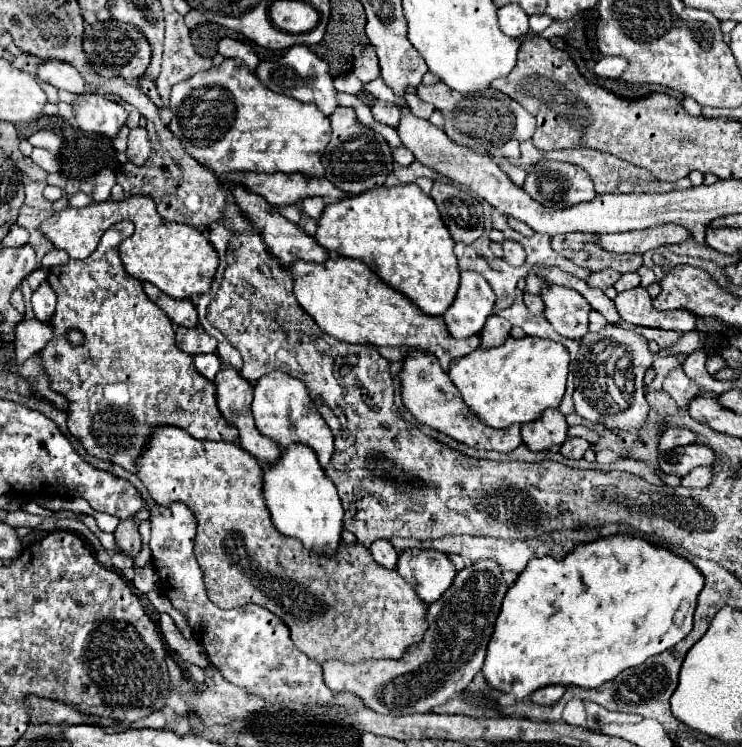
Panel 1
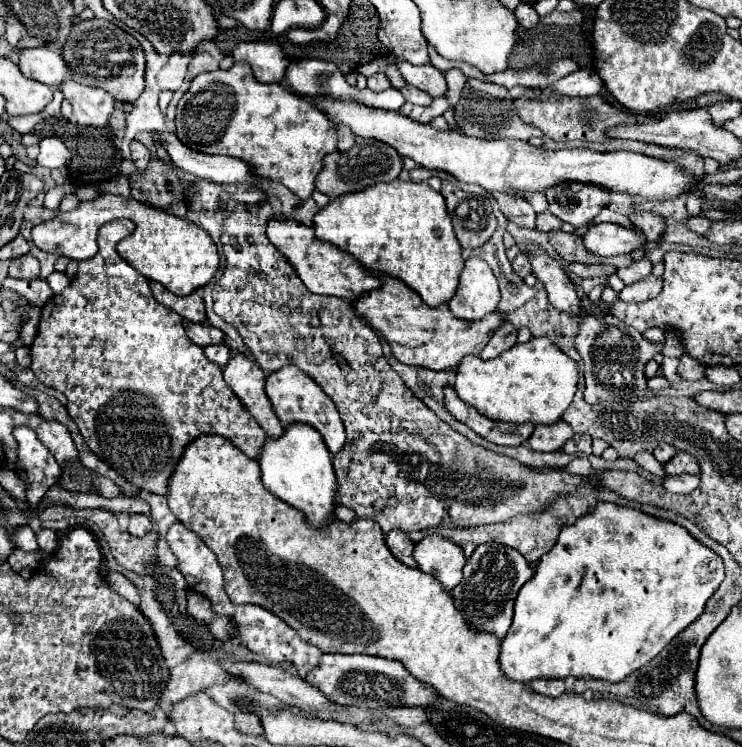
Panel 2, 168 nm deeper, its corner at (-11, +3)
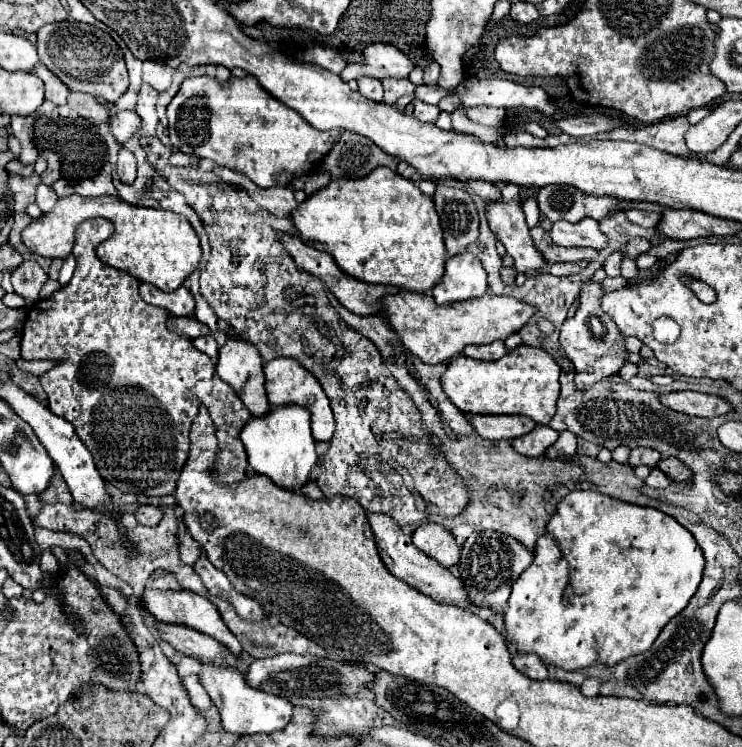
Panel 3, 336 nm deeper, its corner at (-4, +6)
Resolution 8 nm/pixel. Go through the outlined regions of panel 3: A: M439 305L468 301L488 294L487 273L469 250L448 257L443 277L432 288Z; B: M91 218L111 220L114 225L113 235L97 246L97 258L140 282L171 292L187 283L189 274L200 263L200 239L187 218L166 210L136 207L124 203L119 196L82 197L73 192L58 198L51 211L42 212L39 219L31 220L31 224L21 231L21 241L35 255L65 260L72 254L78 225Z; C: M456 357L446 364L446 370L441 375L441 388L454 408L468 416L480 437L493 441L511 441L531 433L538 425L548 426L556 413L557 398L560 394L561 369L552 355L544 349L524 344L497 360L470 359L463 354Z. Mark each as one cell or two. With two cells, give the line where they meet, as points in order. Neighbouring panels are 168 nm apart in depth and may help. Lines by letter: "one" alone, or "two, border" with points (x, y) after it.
A: one
B: one
C: two, border (468, 416), (518, 413), (532, 418), (538, 424)

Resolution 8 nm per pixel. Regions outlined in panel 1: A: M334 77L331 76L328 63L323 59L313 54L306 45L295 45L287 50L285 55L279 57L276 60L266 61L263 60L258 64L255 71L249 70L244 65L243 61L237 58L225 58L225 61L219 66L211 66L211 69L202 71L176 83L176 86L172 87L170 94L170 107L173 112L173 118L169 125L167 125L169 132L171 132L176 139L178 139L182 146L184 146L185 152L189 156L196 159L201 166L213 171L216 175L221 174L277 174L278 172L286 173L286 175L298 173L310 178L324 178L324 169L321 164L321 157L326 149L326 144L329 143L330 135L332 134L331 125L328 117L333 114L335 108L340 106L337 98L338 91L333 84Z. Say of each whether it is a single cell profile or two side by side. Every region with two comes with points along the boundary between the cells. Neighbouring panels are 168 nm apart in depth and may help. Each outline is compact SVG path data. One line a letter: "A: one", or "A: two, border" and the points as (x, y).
A: two, border (254, 71), (254, 74), (271, 90), (286, 94), (300, 102), (311, 102), (327, 117)

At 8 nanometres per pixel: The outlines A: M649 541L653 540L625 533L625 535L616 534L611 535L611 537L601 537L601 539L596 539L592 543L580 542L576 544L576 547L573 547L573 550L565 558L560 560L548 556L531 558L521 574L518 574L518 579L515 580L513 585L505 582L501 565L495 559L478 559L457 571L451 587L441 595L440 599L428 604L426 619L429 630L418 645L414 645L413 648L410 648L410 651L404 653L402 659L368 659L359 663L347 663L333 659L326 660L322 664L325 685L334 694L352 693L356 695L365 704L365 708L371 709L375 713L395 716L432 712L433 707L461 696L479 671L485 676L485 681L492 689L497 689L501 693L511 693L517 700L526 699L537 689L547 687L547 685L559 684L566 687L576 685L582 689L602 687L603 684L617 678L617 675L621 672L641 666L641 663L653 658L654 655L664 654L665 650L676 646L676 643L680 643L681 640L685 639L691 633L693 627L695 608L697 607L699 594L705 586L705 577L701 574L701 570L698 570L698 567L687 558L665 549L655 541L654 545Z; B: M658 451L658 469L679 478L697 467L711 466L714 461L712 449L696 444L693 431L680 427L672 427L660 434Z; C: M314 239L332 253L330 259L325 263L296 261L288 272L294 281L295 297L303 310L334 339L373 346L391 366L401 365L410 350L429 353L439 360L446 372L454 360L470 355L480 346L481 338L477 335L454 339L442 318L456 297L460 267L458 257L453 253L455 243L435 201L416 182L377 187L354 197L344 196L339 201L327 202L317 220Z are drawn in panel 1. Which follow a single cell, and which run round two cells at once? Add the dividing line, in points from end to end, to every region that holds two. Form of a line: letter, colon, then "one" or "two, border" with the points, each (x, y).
A: two, border (510, 585), (502, 598), (499, 612), (494, 620), (494, 627), (485, 651), (482, 671)
B: two, border (695, 444), (684, 444), (659, 453)
C: two, border (332, 254), (358, 258), (386, 284), (401, 292), (425, 313), (441, 316)

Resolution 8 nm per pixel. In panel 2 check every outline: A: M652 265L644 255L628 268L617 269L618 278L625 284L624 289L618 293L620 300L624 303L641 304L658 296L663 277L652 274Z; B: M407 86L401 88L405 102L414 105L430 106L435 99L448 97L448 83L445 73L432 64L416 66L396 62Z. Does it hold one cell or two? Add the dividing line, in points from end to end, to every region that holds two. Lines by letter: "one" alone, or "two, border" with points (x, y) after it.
A: two, border (651, 272), (646, 277), (625, 285)
B: two, border (408, 84), (422, 89), (433, 100)

